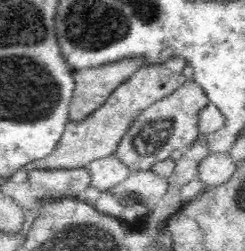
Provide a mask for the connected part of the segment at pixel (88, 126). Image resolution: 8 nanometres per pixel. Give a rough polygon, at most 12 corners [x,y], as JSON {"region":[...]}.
{"region":[[136,70],[25,170],[88,167],[115,154],[132,121],[187,79]]}

